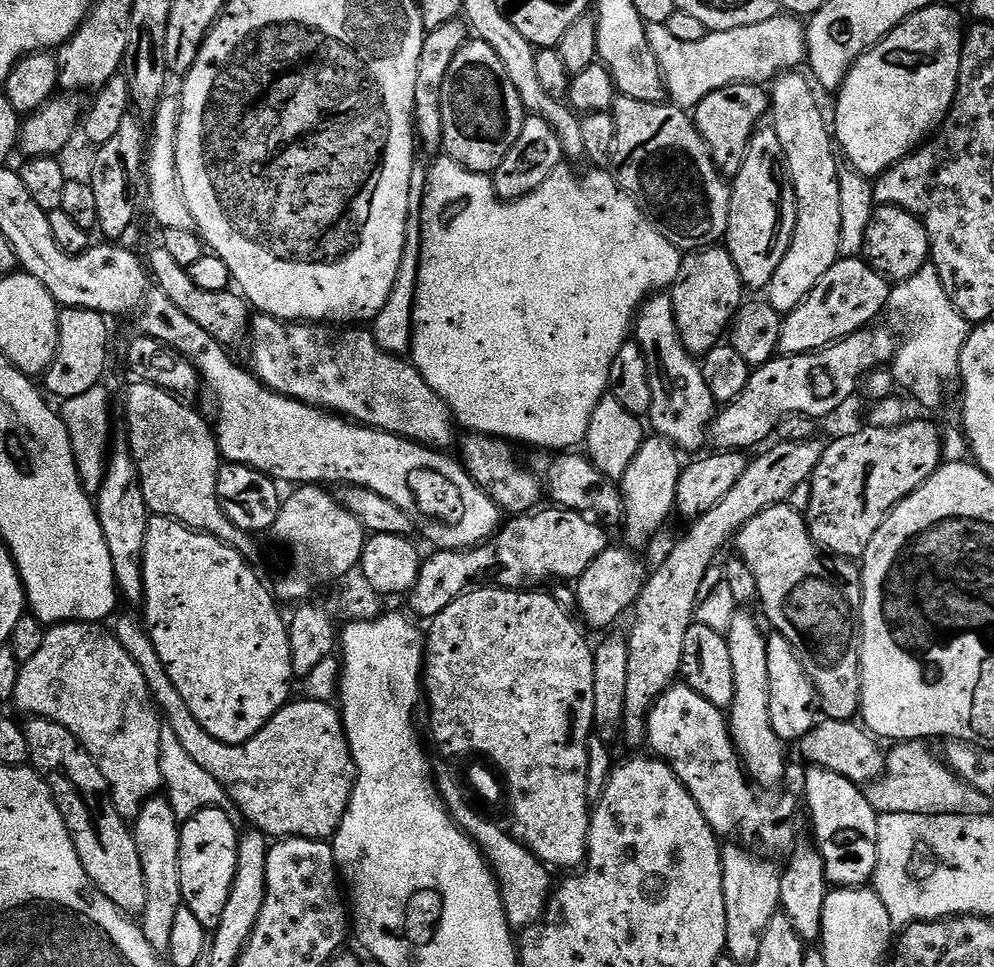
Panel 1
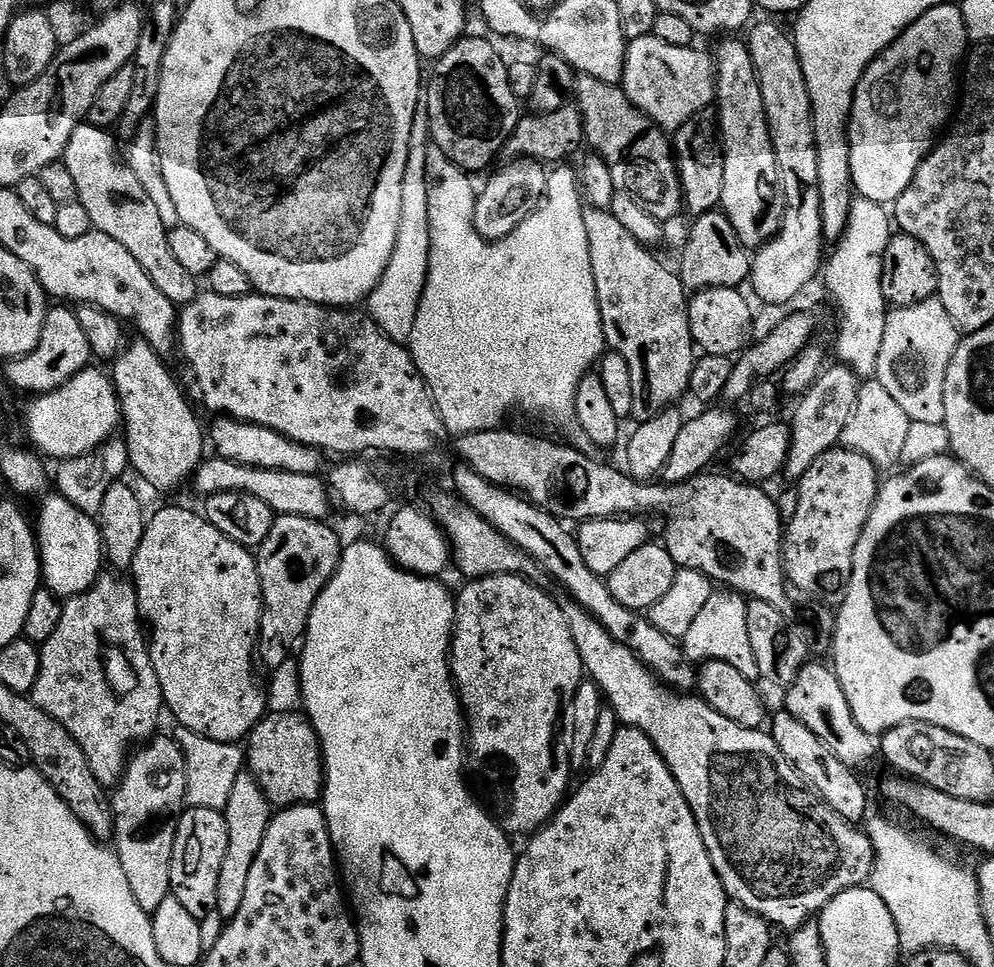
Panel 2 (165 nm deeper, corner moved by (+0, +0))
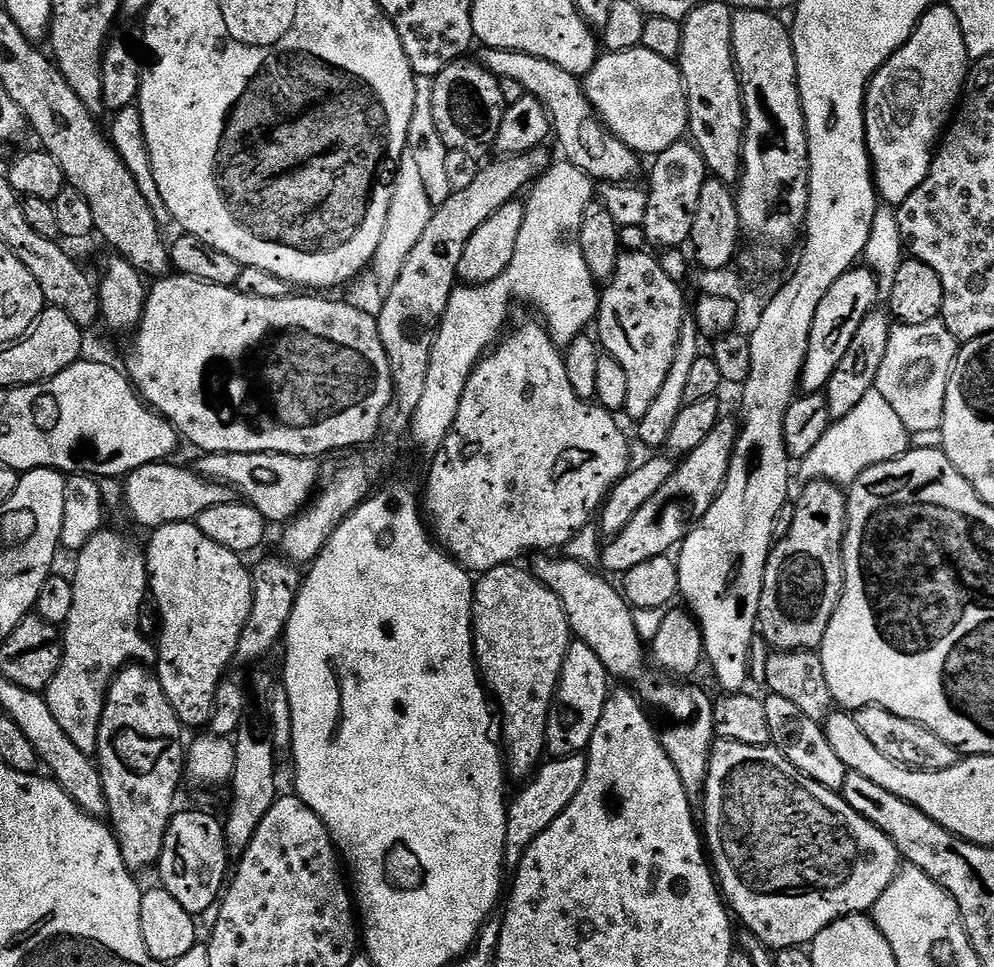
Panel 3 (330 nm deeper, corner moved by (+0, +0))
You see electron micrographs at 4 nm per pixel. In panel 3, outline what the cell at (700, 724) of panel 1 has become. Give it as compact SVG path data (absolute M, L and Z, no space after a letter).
M717 739L712 746L710 764L704 783L704 802L702 805L702 836L706 841L706 852L710 857L710 863L714 869L714 875L718 881L718 887L726 901L727 907L745 924L747 931L755 936L765 948L779 950L782 948L799 948L811 945L812 940L826 930L836 920L844 916L871 913L872 907L882 898L886 886L894 882L896 873L902 867L902 857L894 842L878 826L874 826L858 810L854 810L844 801L839 792L831 792L826 786L806 778L806 774L799 772L793 764L785 758L775 746L746 746L742 742L730 742Z

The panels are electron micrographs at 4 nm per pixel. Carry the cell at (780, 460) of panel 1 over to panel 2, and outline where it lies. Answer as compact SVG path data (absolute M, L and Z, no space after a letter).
M841 362L834 364L833 368L832 365L825 367L820 377L810 386L810 390L799 397L797 404L800 405L797 406L792 420L790 419L792 441L790 454L782 471L785 477L788 475L792 479L789 481L799 482L806 470L810 470L810 466L814 466L814 462L822 458L822 454L840 444L842 430L846 430L846 422L850 422L854 414L862 380L847 365Z

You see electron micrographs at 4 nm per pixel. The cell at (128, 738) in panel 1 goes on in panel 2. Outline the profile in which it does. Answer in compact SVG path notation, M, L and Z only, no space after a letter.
M101 574L90 590L64 600L58 630L54 630L54 634L39 645L38 682L34 682L34 690L30 693L31 700L38 707L70 730L74 742L82 746L82 754L86 754L86 762L90 762L94 778L98 778L106 790L115 789L123 778L130 749L157 735L160 711L163 713L166 708L162 686L158 682L158 674L154 674L154 662L148 652L149 641L142 627L136 587L131 579L123 575L111 575Z

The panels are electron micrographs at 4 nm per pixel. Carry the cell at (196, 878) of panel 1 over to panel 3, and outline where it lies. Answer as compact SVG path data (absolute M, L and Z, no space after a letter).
M177 811L162 846L158 865L159 883L167 892L174 894L174 898L178 898L182 910L199 914L207 908L215 909L230 872L228 856L230 857L230 849L224 841L224 825L219 819L215 820L208 812Z

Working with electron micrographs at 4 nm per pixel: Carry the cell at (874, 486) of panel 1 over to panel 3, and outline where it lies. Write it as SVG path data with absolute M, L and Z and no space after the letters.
M809 480L803 485L800 497L794 500L794 523L790 526L790 534L786 538L775 541L772 551L768 554L766 570L764 571L764 585L762 586L762 598L760 599L760 618L758 632L765 642L773 649L782 652L806 652L819 649L826 634L826 626L830 626L830 618L838 606L838 602L844 593L844 531L848 529L848 497L845 489L838 484L832 484L828 480Z

